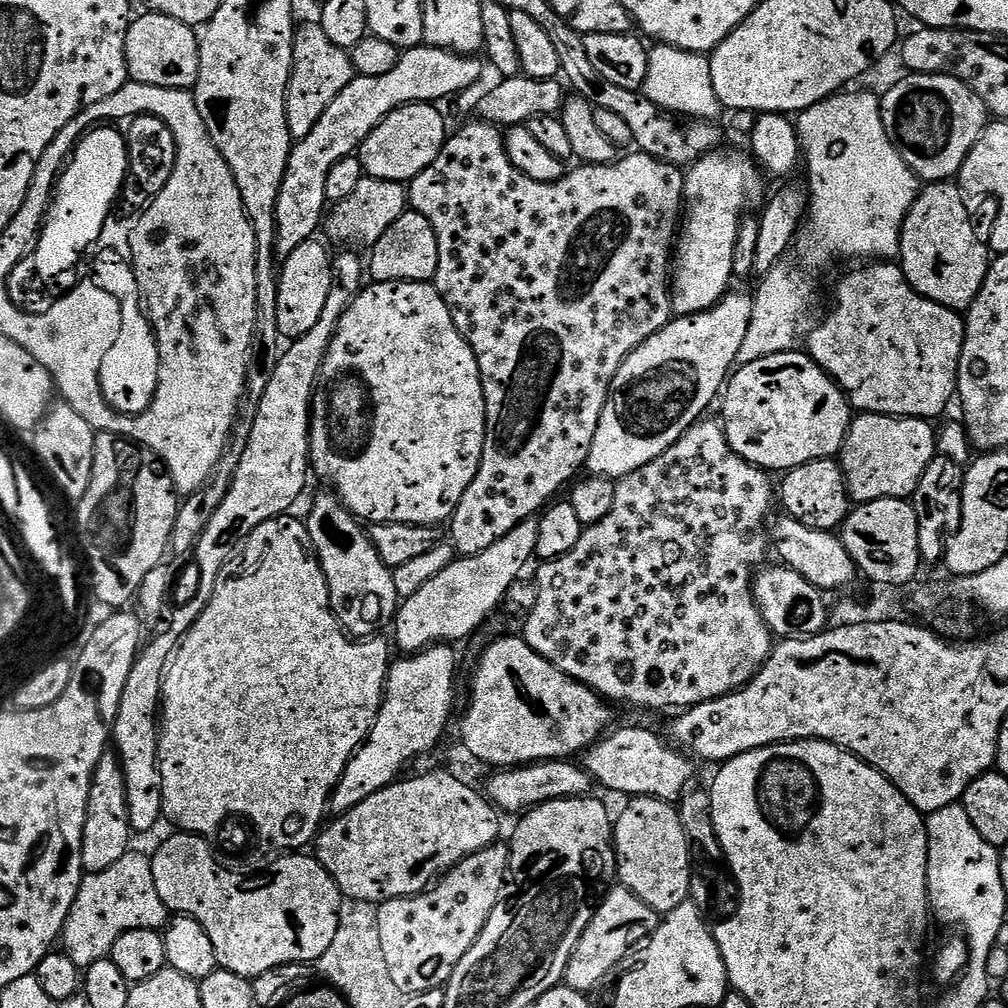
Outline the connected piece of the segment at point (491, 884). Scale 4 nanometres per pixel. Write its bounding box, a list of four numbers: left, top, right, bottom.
[377,842,509,994]

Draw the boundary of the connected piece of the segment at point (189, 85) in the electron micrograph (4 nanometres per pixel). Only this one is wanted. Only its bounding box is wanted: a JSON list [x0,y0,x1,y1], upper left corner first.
[124,10,200,89]

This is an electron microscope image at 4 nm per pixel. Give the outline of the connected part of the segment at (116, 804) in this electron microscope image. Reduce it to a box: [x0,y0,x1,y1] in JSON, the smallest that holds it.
[82,754,130,873]

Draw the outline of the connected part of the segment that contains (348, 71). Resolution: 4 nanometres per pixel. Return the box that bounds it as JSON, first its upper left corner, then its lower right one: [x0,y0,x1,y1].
[284,23,354,141]

